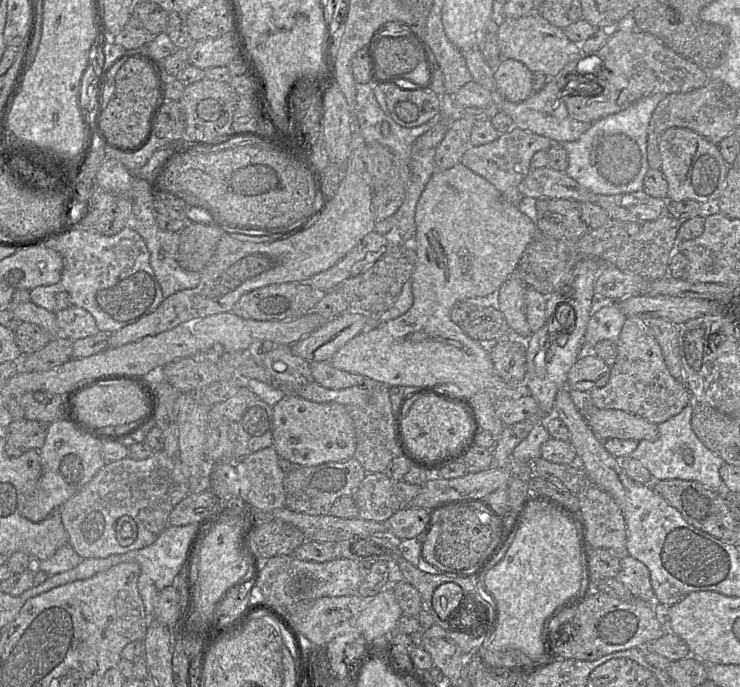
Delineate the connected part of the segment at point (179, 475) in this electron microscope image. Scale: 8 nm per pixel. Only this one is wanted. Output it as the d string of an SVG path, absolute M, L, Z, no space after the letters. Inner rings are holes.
M154 451L153 454L144 460L134 460L126 457L121 460L106 463L96 475L82 487L82 489L67 500L61 507L61 519L69 536L69 545L82 558L107 558L111 555L125 554L133 550L139 550L152 544L158 535L169 525L168 518L174 507L190 493L189 480L186 471L183 469L178 457L169 457L163 451Z

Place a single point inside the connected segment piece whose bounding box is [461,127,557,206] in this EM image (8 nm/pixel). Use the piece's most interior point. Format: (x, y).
(505, 162)

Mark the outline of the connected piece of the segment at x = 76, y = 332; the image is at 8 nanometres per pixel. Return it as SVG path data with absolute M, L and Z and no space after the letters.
M69 306L55 313L61 334L73 341L97 335L97 328L93 316L77 306Z

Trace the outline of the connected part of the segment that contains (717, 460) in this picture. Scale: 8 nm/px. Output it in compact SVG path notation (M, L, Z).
M687 405L676 416L657 424L657 439L639 441L637 448L627 457L640 461L650 472L653 481L692 481L710 489L722 490L723 481L720 477L720 468L724 461L700 442L692 430L691 419L692 405Z

